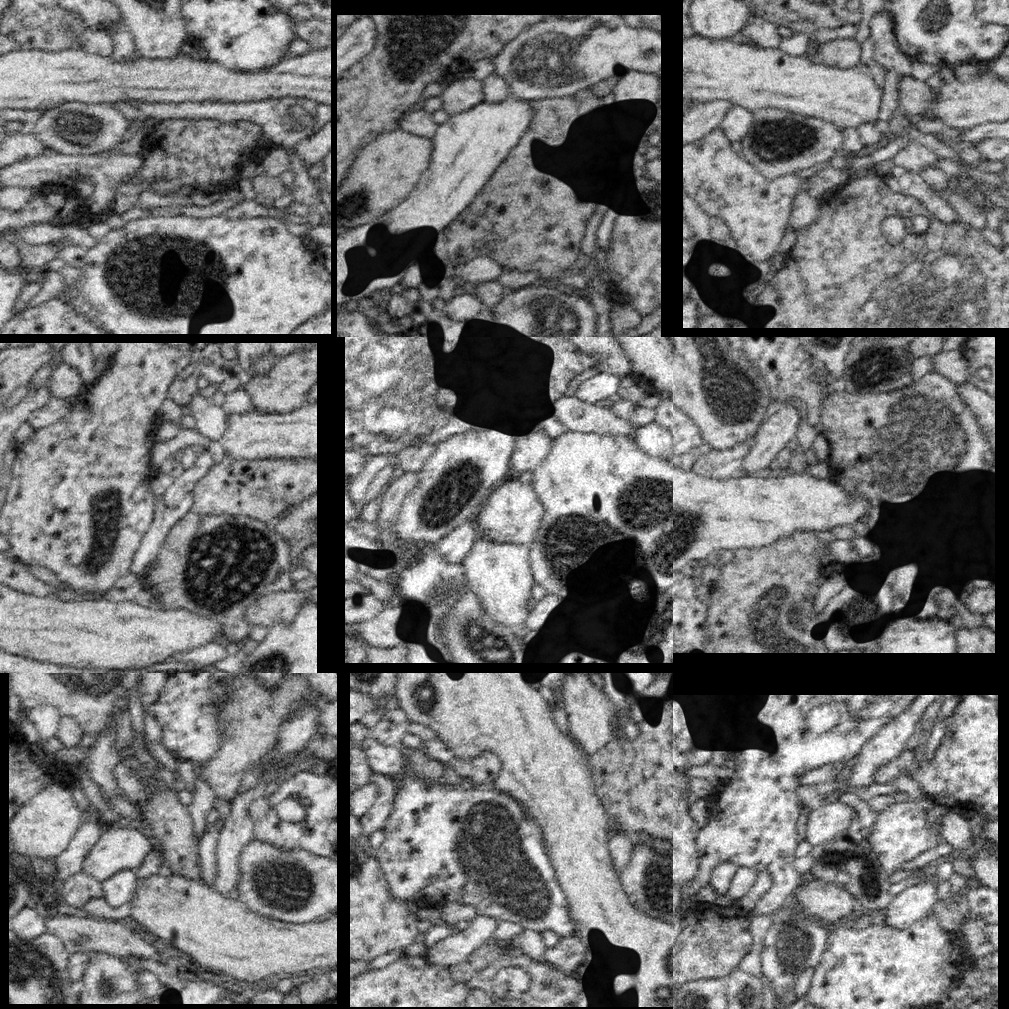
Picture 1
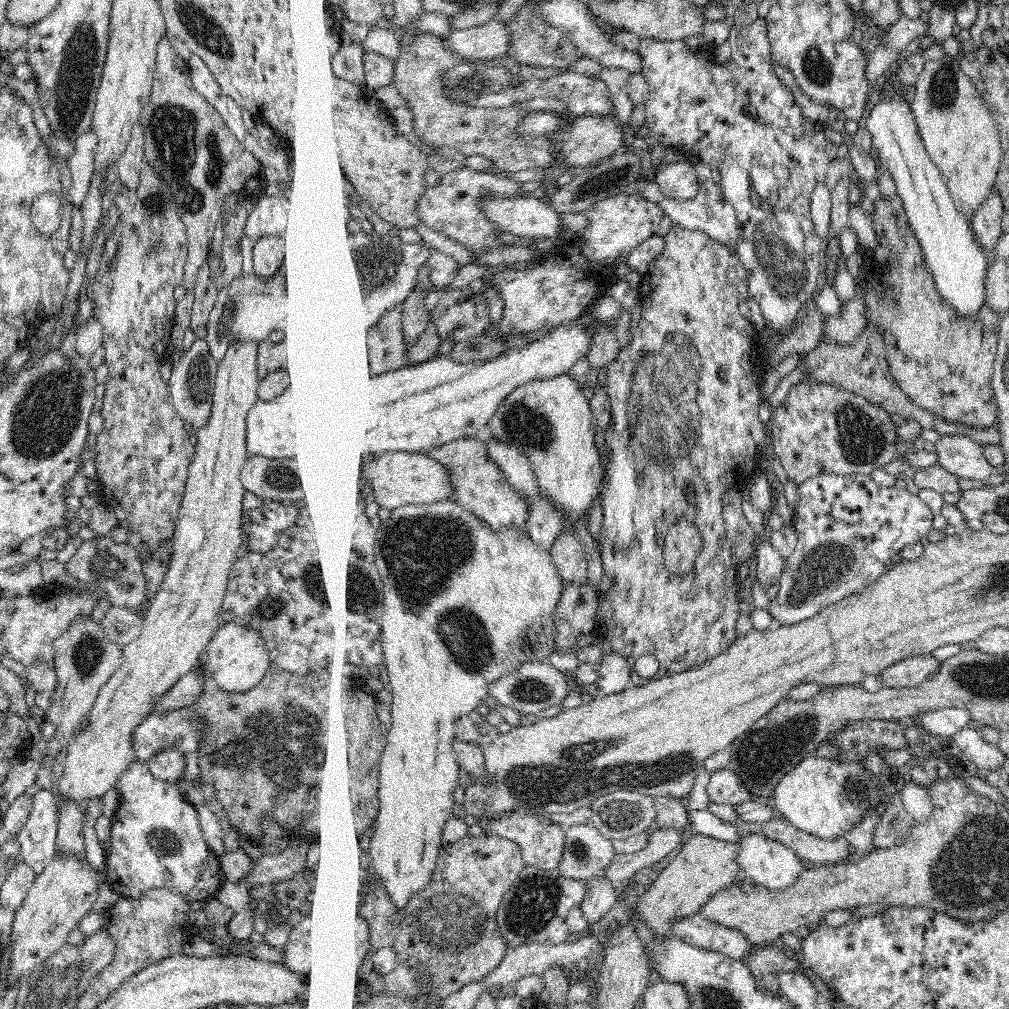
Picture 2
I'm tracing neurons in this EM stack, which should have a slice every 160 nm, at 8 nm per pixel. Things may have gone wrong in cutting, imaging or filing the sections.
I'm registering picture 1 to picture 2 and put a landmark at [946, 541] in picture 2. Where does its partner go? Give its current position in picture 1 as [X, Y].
[432, 739]

